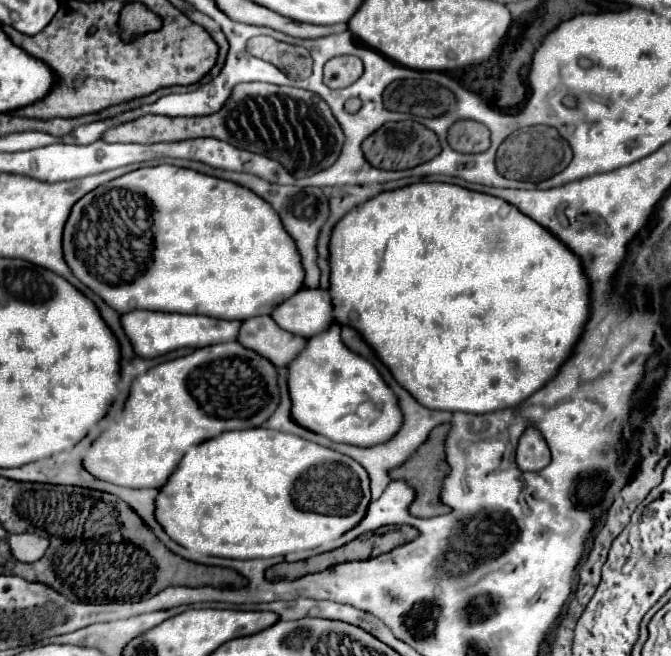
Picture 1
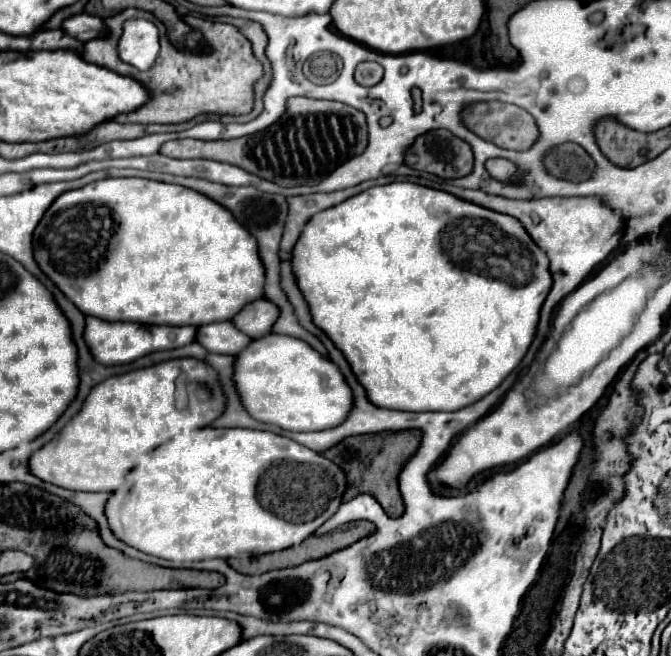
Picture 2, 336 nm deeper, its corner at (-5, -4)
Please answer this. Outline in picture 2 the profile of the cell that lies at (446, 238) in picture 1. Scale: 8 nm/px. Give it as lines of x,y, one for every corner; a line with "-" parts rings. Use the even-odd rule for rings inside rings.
409,181
371,187
335,207
315,213
303,225
299,241
295,243
293,253
291,253
291,269
295,275
297,287
309,305
313,323
323,333
327,333
327,337
335,343
335,347
349,361
351,371
355,373
357,381
363,385
363,389
367,393
367,399
377,407
395,409
395,411
415,411
415,409
457,411
465,405
475,403
477,399
483,399
489,391
499,387
501,381
519,365
519,361
523,359
523,355
527,353
527,349
535,337
541,303
545,301
549,287
551,287
551,275
549,275
547,265
549,265
547,255
533,243
533,239
527,235
527,231
515,217
463,201
451,193
429,189
429,187
423,187
417,183
409,183
-
449,225
457,225
457,229
451,231
449,245
447,245
443,231
-
465,251
469,255
467,261
455,259
455,257
465,255

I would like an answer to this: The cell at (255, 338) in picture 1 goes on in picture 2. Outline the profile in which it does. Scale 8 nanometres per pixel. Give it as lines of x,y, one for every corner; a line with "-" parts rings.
231,321
209,323
197,329
197,343
211,353
237,355
237,351
247,347
249,341
251,339
245,333
241,333
237,327
233,327

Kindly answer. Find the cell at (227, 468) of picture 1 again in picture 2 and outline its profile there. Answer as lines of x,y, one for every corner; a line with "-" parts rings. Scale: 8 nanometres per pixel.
203,427
193,431
183,431
177,437
171,437
167,443
159,445
155,451
149,451
141,463
137,463
127,479
111,493
109,501
105,503
105,517
109,519
111,533
129,547
135,547
141,553
171,559
171,561
203,561
203,559
229,559
229,557
243,557
243,555
265,555
271,551
281,551
301,543
307,535
315,533
321,523
325,523
341,505
341,497
345,491
345,473
331,463
329,459
321,457
319,453
271,431
253,431
253,429
215,429

